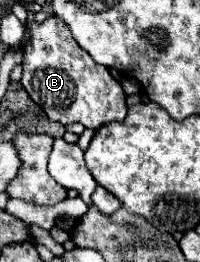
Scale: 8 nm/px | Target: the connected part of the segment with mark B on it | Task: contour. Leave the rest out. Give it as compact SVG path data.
M48 17L42 23L28 21L26 31L30 37L22 45L22 81L20 83L24 85L24 89L28 91L32 101L44 109L48 119L58 121L62 125L80 121L84 127L92 127L92 129L98 129L100 125L110 123L110 121L126 119L128 105L126 105L126 93L124 93L122 85L110 75L110 71L106 67L92 63L92 57L84 49L80 49L80 45L74 41L68 25L62 19Z

